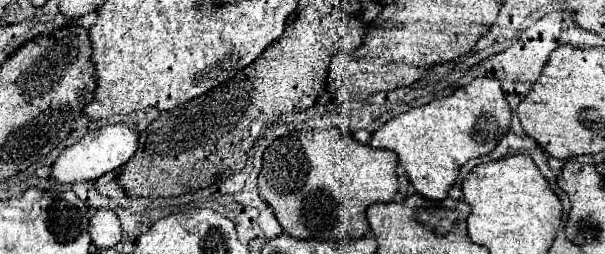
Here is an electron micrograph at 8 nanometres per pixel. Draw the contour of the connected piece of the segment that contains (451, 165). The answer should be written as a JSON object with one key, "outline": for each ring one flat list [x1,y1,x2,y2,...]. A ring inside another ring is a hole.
{"outline":[[475,78,469,86,455,90,447,98,429,102,423,108,411,108,381,126,373,134,369,146,395,152,419,196,443,200,447,198,459,168,471,158,493,152,499,140,509,132,511,110,497,82,499,80,495,78]]}

